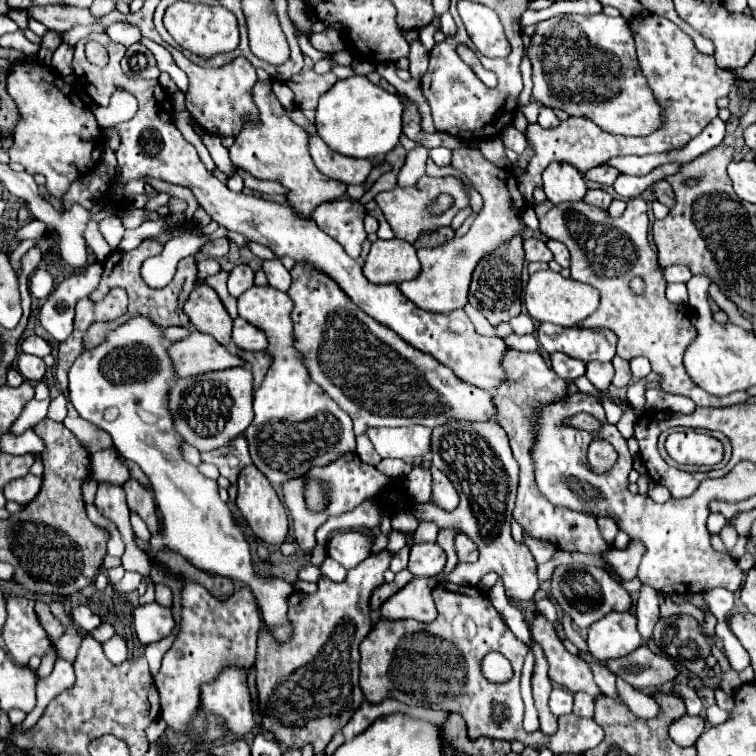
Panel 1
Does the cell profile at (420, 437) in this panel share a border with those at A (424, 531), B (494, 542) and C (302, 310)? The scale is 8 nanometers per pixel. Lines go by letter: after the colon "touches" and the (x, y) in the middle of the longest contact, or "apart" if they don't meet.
A: apart
B: touches (430, 443)
C: touches (416, 424)

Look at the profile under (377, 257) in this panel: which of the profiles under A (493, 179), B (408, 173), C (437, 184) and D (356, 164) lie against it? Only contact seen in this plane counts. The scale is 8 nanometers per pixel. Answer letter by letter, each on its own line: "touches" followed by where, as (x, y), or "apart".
A: touches (418, 273)
B: apart
C: touches (404, 239)
D: apart

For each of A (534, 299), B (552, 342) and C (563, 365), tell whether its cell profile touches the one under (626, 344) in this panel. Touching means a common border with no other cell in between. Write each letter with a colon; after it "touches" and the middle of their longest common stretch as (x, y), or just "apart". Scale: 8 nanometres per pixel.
A: touches (595, 289)
B: touches (607, 329)
C: apart

